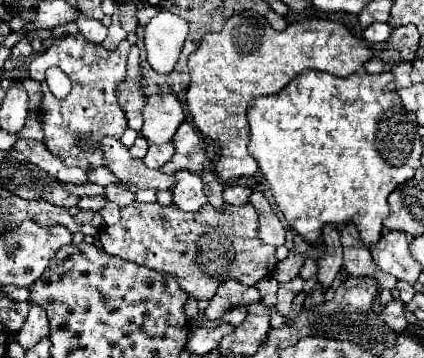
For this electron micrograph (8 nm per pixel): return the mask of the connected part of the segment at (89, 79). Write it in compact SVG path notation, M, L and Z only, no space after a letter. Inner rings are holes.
M75 34L53 38L53 44L47 50L33 56L29 64L29 76L37 80L43 88L43 102L39 114L43 122L45 144L49 152L57 156L65 166L77 166L85 172L105 166L99 142L107 136L119 140L127 130L127 118L117 100L117 88L121 82L125 82L127 54L127 40L123 40L115 50L105 50L101 44L87 42L83 34ZM51 66L59 66L73 82L73 88L65 98L53 96L47 86L45 70ZM83 144L87 148L83 148Z

